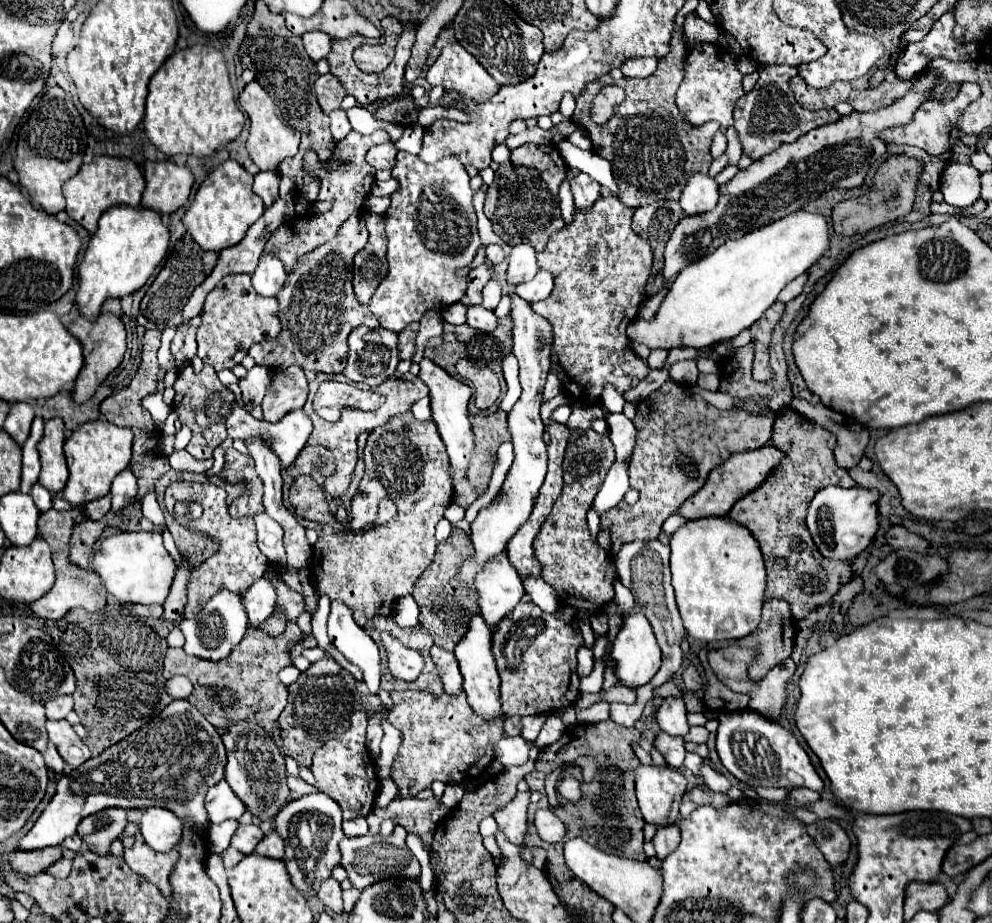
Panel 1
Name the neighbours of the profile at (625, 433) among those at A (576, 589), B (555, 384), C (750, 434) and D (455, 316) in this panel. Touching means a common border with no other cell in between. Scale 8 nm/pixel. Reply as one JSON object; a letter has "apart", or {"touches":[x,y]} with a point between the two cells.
{"A":{"touches":[613,445]},"B":"apart","C":{"touches":[635,440]},"D":"apart"}

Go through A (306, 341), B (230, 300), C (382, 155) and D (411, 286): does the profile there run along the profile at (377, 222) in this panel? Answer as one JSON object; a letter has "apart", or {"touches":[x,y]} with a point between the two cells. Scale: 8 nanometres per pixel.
{"A":{"touches":[353,263]},"B":"apart","C":"apart","D":{"touches":[386,259]}}

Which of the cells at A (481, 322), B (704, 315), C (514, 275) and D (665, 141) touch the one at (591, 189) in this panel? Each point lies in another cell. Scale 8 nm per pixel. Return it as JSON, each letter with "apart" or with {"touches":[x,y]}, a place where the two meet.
{"A":"apart","B":"apart","C":"apart","D":"apart"}

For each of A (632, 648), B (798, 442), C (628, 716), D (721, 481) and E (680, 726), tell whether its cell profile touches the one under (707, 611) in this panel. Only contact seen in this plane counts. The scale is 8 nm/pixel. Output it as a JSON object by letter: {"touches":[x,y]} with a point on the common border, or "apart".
{"A":"apart","B":{"touches":[758,547]},"C":{"touches":[673,592]},"D":{"touches":[707,517]},"E":"apart"}

